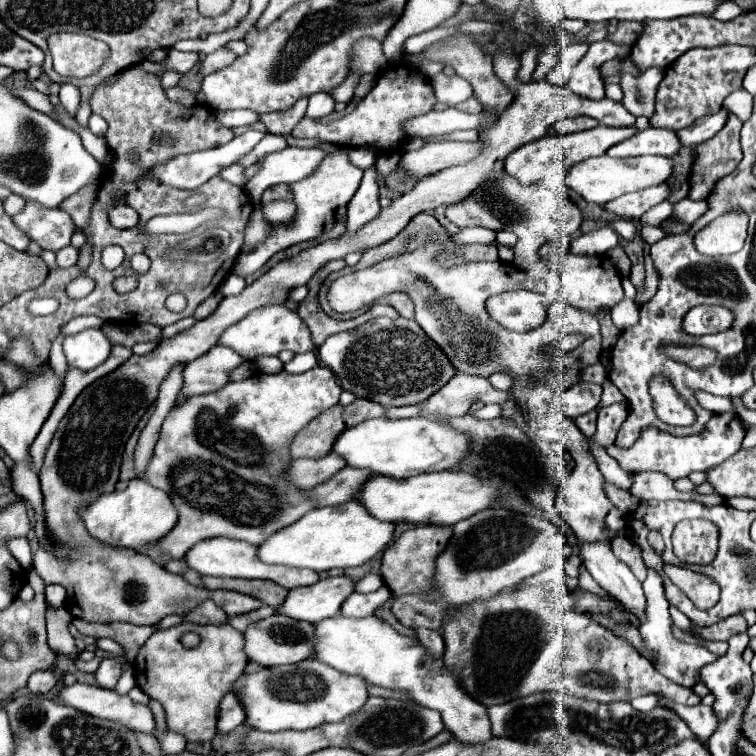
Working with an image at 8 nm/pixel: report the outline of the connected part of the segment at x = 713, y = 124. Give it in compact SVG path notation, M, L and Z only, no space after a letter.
M722 108L720 112L716 112L712 116L704 116L704 118L696 120L694 124L690 124L688 128L678 130L676 136L682 146L696 146L704 140L710 140L724 126L726 118L728 118L728 110Z

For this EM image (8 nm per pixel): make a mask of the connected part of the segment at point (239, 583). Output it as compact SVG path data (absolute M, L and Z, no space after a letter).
M202 576L202 584L210 590L234 590L242 594L250 594L264 604L278 608L286 596L286 588L270 582L270 580L242 580L242 578L216 578L216 576Z

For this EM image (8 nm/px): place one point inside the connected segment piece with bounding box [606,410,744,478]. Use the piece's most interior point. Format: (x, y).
(654, 450)

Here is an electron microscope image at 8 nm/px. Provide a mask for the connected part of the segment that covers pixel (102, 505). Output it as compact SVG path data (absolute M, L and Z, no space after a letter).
M130 480L130 486L122 492L114 490L110 494L98 496L94 502L80 506L78 516L86 524L86 530L92 538L110 544L110 546L124 546L134 550L148 550L148 556L158 562L160 566L168 562L168 556L160 556L154 548L150 548L150 542L156 542L160 536L170 532L170 528L176 524L176 508L172 508L172 502L168 500L168 494L150 486L144 480Z

